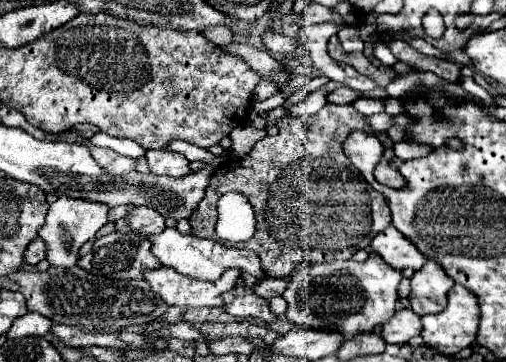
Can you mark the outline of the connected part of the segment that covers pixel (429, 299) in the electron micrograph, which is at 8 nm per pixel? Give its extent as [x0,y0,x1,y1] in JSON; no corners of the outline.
[410,259,454,315]

